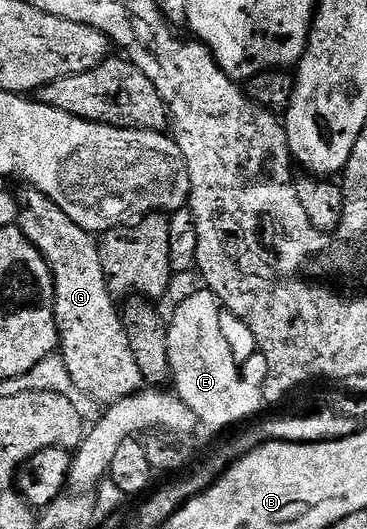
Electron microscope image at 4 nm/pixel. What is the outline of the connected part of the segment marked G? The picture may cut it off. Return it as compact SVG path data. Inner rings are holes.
M28 189L25 192L25 195L21 194L18 199L18 226L24 232L24 236L40 250L52 270L52 280L56 286L56 328L60 334L59 350L62 352L66 369L69 370L69 376L77 392L90 396L100 405L118 404L141 390L145 386L145 379L139 372L133 350L130 349L130 341L127 340L124 320L118 310L117 300L108 291L108 279L102 269L97 240L89 232L74 225L74 221L70 221L70 217L66 217L66 213L62 213L62 209L58 209L58 205L54 205L54 201L50 201L41 191Z

